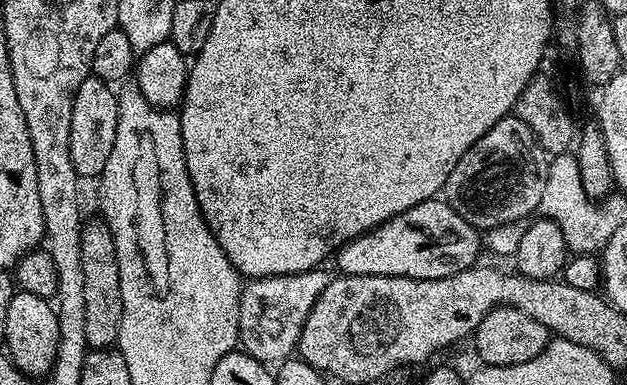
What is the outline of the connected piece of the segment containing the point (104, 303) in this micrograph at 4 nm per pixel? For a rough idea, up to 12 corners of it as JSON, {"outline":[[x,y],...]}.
{"outline":[[104,220],[81,229],[90,348],[118,337],[122,290]]}

